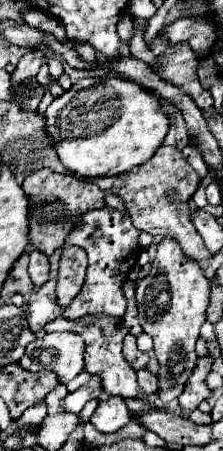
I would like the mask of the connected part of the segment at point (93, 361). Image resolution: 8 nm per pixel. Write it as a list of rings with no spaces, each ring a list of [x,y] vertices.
[[[58,316],[56,320],[48,322],[44,326],[46,332],[76,332],[84,338],[86,342],[86,350],[84,350],[84,364],[86,370],[90,374],[98,374],[102,376],[104,382],[104,390],[112,396],[120,396],[120,398],[138,398],[140,390],[138,390],[138,382],[136,382],[136,372],[130,368],[130,364],[124,360],[122,356],[122,340],[128,334],[128,328],[124,326],[124,322],[120,318],[94,318],[92,324],[82,324],[82,322],[72,322],[66,320],[64,316]]]

